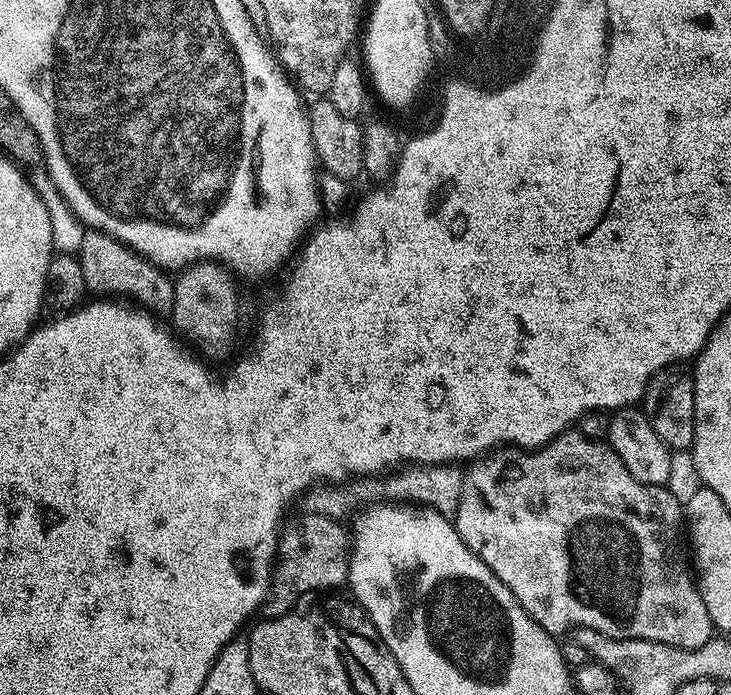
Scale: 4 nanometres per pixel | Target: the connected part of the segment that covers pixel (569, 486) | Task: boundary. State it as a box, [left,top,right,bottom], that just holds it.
[454,430,714,648]

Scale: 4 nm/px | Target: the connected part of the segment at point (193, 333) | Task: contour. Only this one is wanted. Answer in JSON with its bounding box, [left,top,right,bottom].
[171,262,240,357]

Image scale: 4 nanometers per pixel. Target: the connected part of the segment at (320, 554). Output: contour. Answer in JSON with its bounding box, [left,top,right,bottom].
[262,512,350,617]

